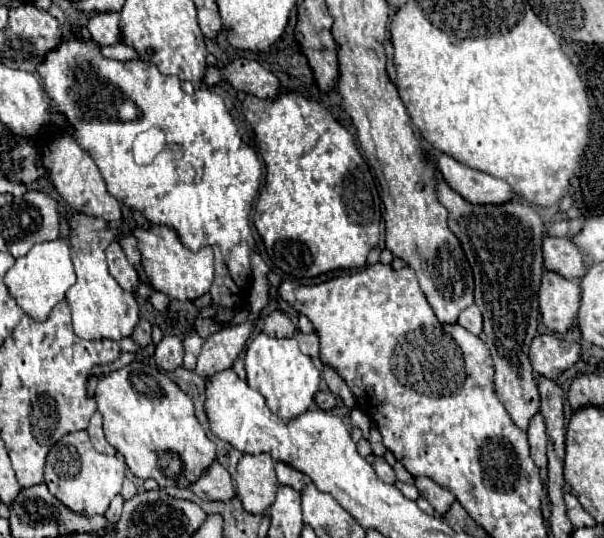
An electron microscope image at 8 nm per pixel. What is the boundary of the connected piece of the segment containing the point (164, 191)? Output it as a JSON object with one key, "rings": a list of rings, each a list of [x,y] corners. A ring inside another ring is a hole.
{"rings":[[[68,33],[58,51],[50,51],[50,55],[46,55],[46,63],[38,65],[38,73],[44,81],[44,93],[50,99],[52,107],[56,111],[62,111],[70,119],[70,123],[74,123],[74,137],[80,147],[86,149],[96,161],[108,193],[120,199],[124,205],[138,209],[150,223],[176,229],[180,241],[190,251],[200,251],[202,247],[214,249],[216,275],[210,289],[212,305],[218,307],[214,321],[228,325],[234,313],[244,309],[248,303],[252,277],[250,255],[256,251],[256,241],[252,237],[248,215],[260,187],[262,163],[258,161],[256,151],[242,141],[224,101],[208,89],[198,89],[194,95],[184,93],[178,77],[162,75],[152,63],[122,63],[104,59],[92,39],[82,39],[74,33]],[[150,127],[164,127],[168,131],[168,139],[180,143],[182,151],[162,151],[150,165],[136,165],[136,135],[148,131]]]}

